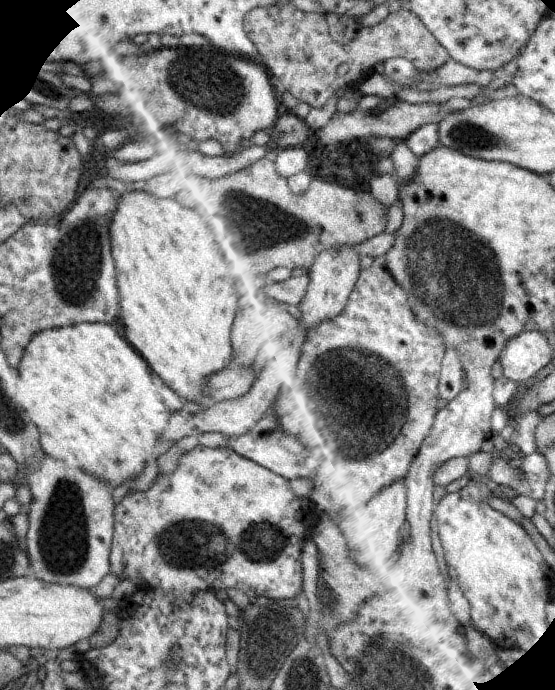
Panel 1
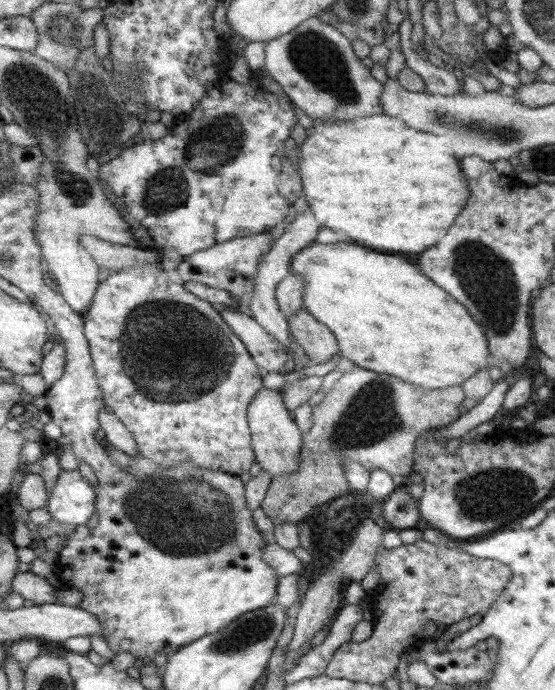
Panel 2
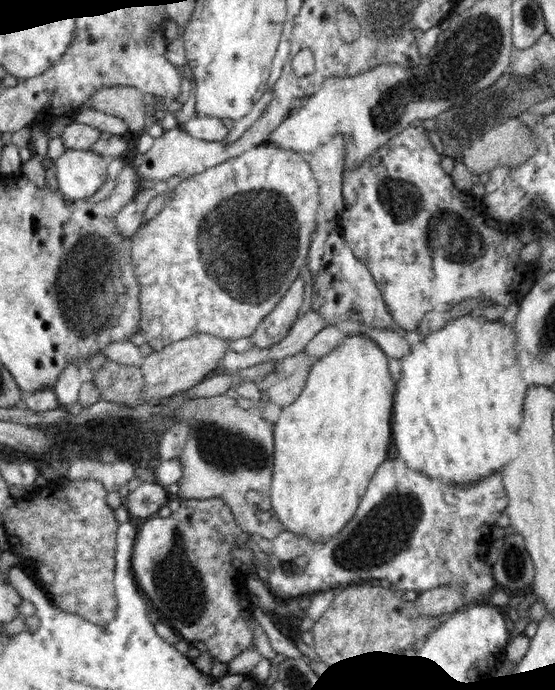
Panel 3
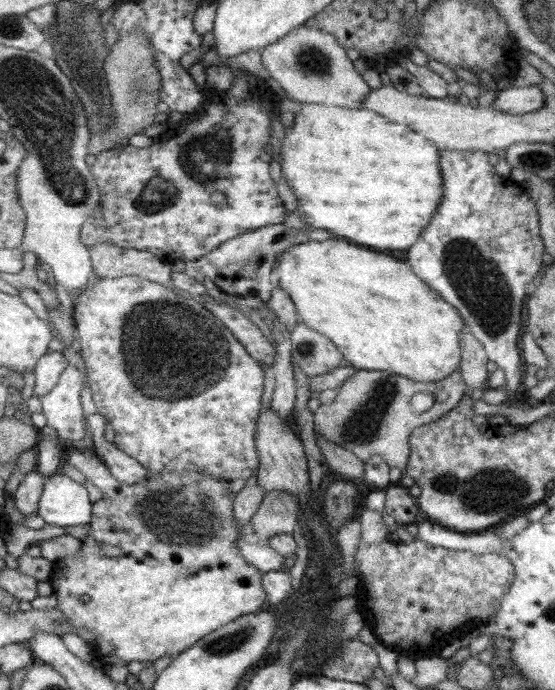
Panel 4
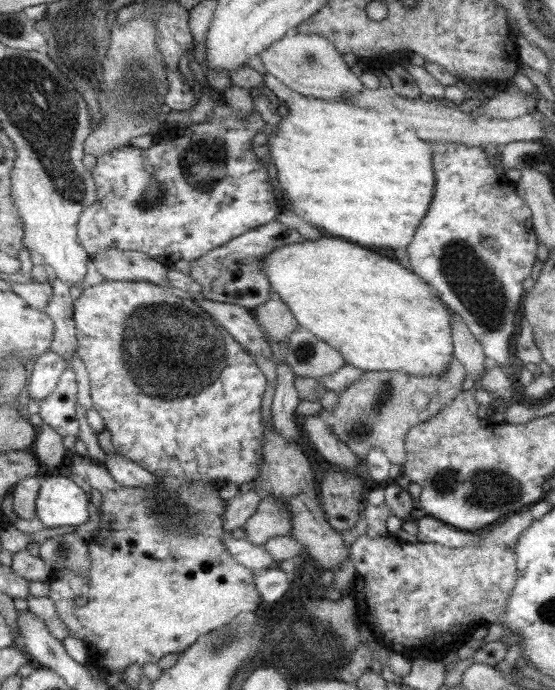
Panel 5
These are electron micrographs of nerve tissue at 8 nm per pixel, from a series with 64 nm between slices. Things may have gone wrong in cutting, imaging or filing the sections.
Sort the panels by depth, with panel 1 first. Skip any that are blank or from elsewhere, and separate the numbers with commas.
1, 2, 3, 4, 5

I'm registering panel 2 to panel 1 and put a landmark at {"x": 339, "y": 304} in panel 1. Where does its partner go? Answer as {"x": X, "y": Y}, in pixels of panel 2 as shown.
{"x": 251, "y": 414}

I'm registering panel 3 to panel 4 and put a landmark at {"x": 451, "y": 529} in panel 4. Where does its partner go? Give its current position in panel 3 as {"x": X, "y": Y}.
{"x": 135, "y": 554}

